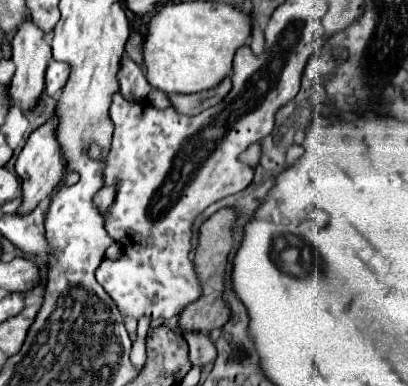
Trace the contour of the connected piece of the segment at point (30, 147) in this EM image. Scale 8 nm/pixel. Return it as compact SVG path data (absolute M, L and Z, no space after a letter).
M52 116L44 126L34 130L22 148L22 152L16 158L16 174L22 178L22 208L20 214L28 214L30 208L36 208L44 198L50 196L54 186L62 180L64 176L64 154L60 150L60 144L56 140L56 128L58 128L58 118Z

